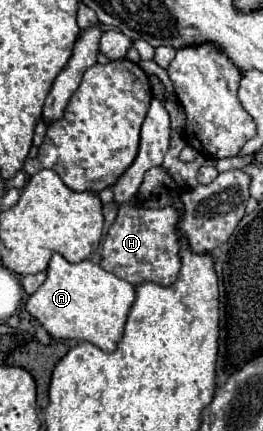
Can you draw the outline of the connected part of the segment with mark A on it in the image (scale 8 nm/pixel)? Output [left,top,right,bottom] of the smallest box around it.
[25,254,135,352]

